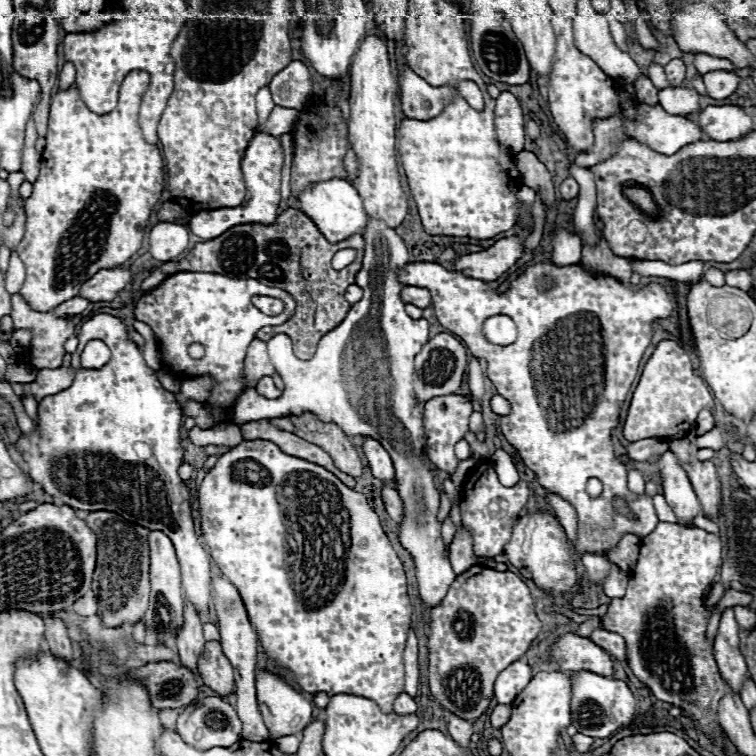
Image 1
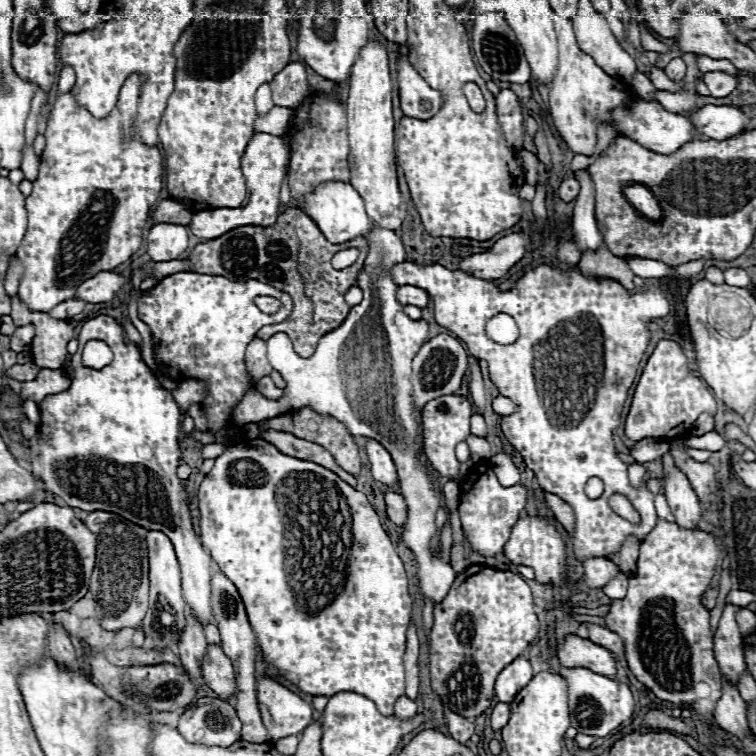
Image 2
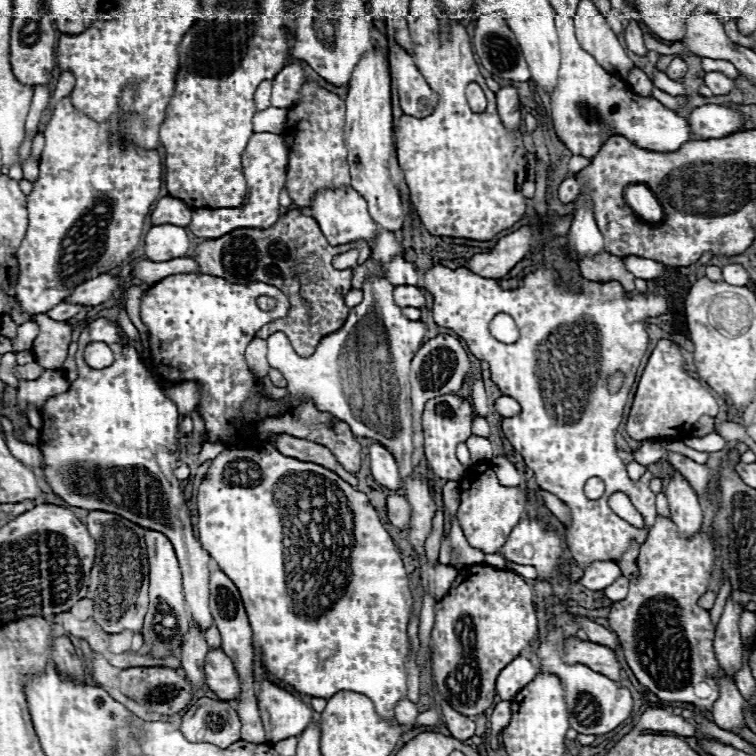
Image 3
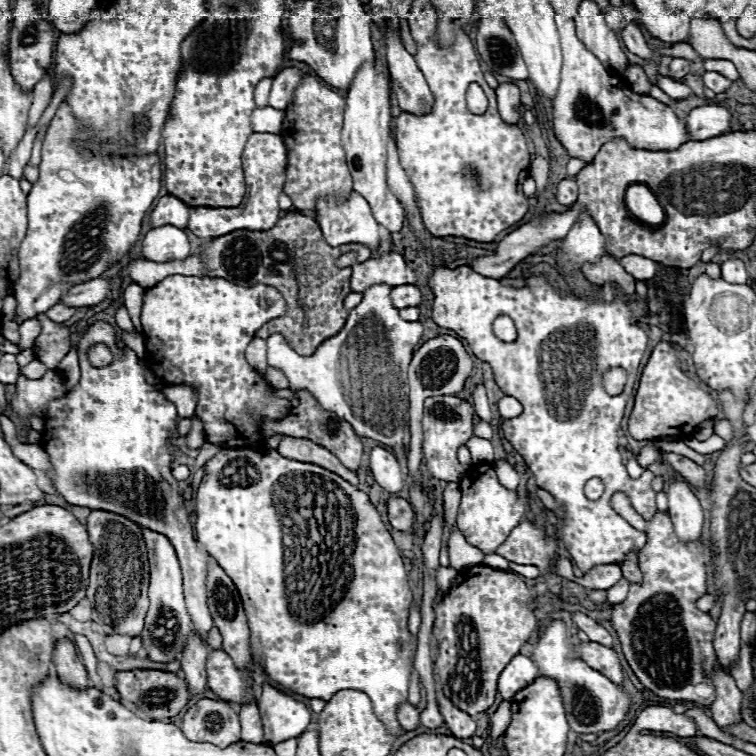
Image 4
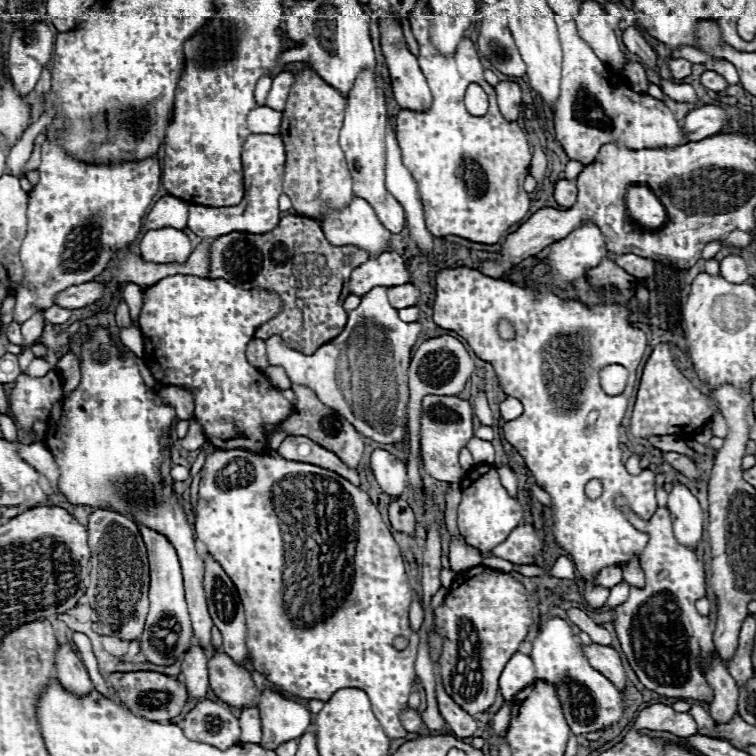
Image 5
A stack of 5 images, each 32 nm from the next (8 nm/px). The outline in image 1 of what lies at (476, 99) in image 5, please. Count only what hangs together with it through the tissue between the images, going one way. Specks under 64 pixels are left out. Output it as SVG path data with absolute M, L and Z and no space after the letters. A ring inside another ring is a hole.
M466 80L466 82L460 82L460 86L458 86L458 92L460 92L460 96L472 106L472 108L476 108L476 110L480 110L480 108L484 108L484 100L482 100L482 92L480 92L480 88L474 84L474 82L470 82L470 80Z

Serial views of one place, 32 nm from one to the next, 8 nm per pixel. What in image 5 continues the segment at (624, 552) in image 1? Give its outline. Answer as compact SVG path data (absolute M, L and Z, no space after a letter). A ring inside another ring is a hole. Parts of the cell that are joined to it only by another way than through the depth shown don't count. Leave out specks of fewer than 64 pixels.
M636 558L630 560L630 562L626 562L622 566L622 570L624 570L624 582L628 582L630 586L636 586L636 588L644 586L644 572L642 572L642 568L640 568L640 564L638 564Z

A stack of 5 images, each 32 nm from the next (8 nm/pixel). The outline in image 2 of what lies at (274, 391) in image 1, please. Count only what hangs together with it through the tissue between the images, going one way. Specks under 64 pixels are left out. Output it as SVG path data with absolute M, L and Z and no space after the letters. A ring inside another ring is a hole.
M264 376L262 380L258 380L258 392L270 400L278 400L280 396L284 396L284 390L282 388L276 388L274 382L270 380L270 376Z

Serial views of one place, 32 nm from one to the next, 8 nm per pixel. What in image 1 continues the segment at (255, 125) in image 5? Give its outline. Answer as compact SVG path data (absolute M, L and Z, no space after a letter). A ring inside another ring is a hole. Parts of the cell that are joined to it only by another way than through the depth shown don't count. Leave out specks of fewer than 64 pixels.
M274 106L274 110L268 116L268 120L262 126L258 124L256 128L258 128L258 132L268 132L272 136L282 136L282 134L288 134L294 128L294 124L298 120L298 114L300 112L294 110L294 108Z

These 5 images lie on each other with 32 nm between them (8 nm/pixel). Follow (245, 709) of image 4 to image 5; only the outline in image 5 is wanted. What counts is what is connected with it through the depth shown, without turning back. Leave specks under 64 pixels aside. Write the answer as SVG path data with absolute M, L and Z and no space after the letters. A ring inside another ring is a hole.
M258 708L242 710L242 714L240 714L238 720L240 720L240 728L242 728L240 742L242 744L258 744L260 738L262 738L262 726L260 726Z

